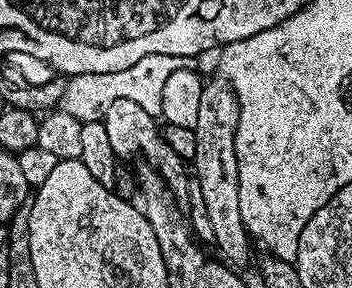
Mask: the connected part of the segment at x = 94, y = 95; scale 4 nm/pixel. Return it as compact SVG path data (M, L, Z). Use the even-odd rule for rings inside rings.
M149 54L136 61L128 69L117 70L114 73L84 73L72 75L65 80L66 88L62 94L60 109L70 113L83 123L96 123L105 120L108 109L113 101L128 100L139 105L150 116L159 118L162 114L163 91L165 82L176 69L188 66L185 55Z

